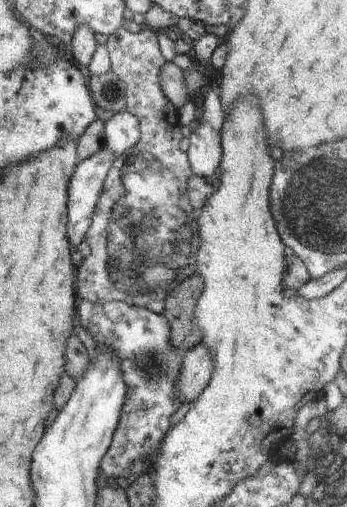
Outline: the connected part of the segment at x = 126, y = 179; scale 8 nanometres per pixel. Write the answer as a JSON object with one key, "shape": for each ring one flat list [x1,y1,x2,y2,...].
{"shape":[[145,25,138,33,130,32,122,26,105,43,111,60,111,70,125,84,125,110,139,119,142,136,140,135,138,142,130,150,115,157,104,179,92,224,84,236,90,246,90,255,83,258,82,265,77,268,77,294,81,299,96,304,124,301,130,306,148,309,152,302,163,302,171,289,197,270,197,252,202,242,198,218,202,209,193,209,194,216,188,216,188,212,180,208,180,198,187,199,187,184,194,174,189,158,178,148,178,142,183,138,180,134,183,126,178,124,177,108,160,88,160,70,166,60,160,53,157,35,157,31]]}

